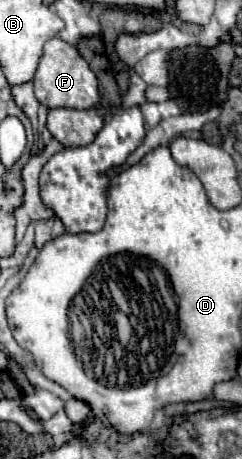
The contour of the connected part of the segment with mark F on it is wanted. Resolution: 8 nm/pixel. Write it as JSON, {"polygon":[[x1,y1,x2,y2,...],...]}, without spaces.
{"polygon":[[59,36,45,42,43,56,39,60,39,68,33,78,35,84,35,96,37,100,47,108,75,108,85,110,99,102,99,88,97,88,97,76,85,62,85,58,77,52,75,46,63,42]]}

